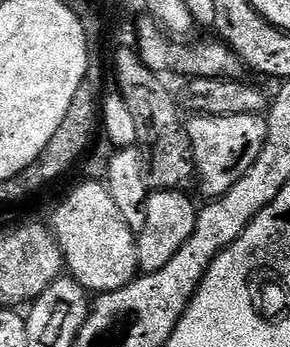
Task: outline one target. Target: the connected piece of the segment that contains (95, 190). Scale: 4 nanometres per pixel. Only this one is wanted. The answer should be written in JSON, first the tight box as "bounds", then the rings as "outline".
{"bounds":[50,181,138,295],"outline":[[[88,181],[80,185],[52,213],[50,232],[64,256],[67,276],[92,295],[124,289],[138,276],[137,234],[126,227],[126,219],[110,199],[107,184]]]}

